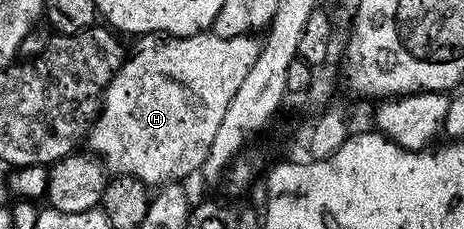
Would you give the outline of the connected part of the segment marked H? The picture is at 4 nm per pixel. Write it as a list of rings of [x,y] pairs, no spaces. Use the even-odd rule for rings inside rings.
[[[201,32],[199,34],[186,34],[183,36],[172,36],[167,40],[157,40],[152,36],[144,36],[139,39],[140,42],[136,46],[136,51],[131,51],[130,56],[125,57],[124,63],[118,68],[117,74],[110,80],[108,86],[103,92],[103,99],[100,104],[100,113],[96,117],[91,130],[86,137],[86,146],[95,157],[104,163],[105,167],[112,174],[129,174],[130,176],[138,176],[138,180],[147,182],[149,187],[156,188],[161,184],[176,184],[187,174],[192,174],[201,169],[206,160],[206,156],[210,152],[210,144],[214,144],[214,136],[218,132],[218,124],[222,124],[222,115],[225,114],[226,108],[230,104],[230,100],[234,97],[234,92],[238,92],[238,88],[242,85],[242,79],[246,76],[246,72],[250,72],[250,68],[254,68],[254,60],[258,60],[261,39],[256,36],[240,34],[234,38],[223,38],[215,32]]]

